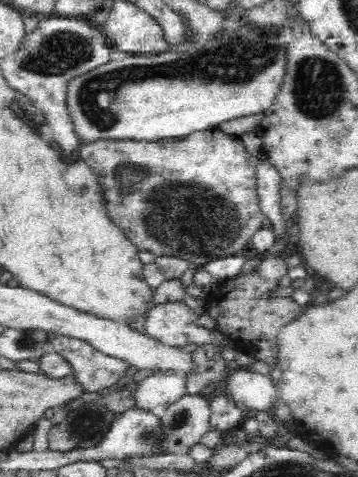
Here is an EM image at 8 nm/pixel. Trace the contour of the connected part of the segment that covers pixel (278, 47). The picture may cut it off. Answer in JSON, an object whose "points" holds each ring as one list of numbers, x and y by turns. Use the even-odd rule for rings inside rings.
{"points":[[247,22,233,31,222,30,205,41,189,39,175,50,160,55,118,56,68,84,68,109,76,123,80,145,102,137,122,140,157,141,188,136,192,132,217,128,222,122,264,112,282,80,286,46,261,27]]}

